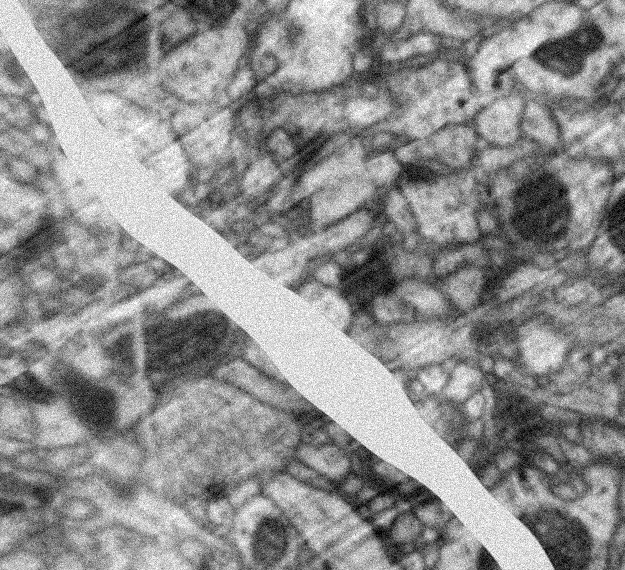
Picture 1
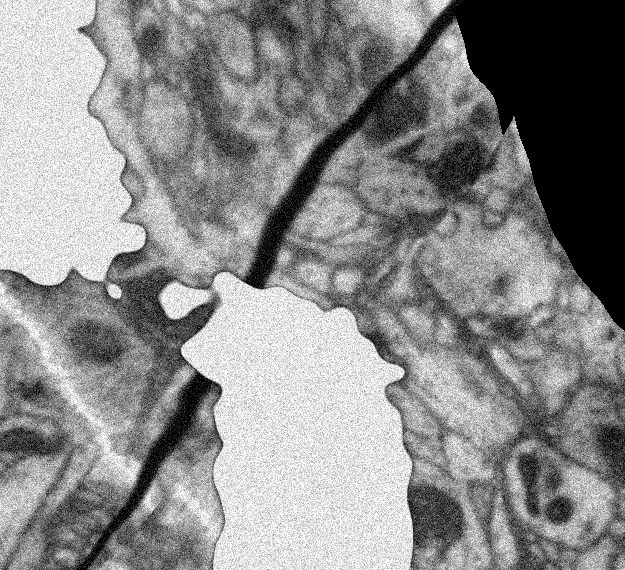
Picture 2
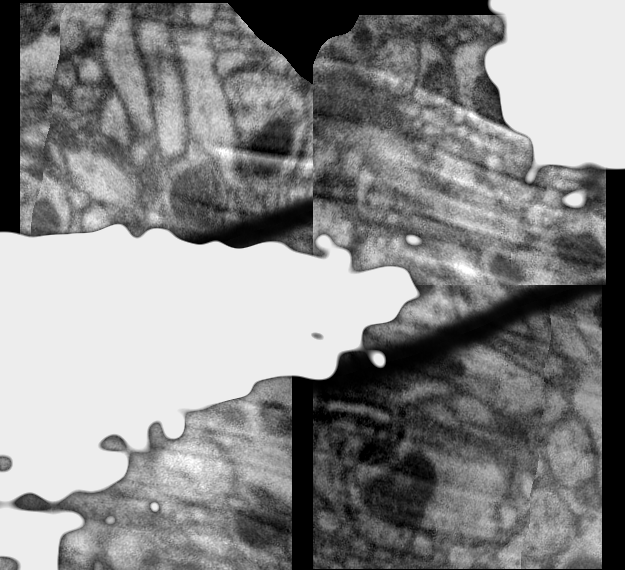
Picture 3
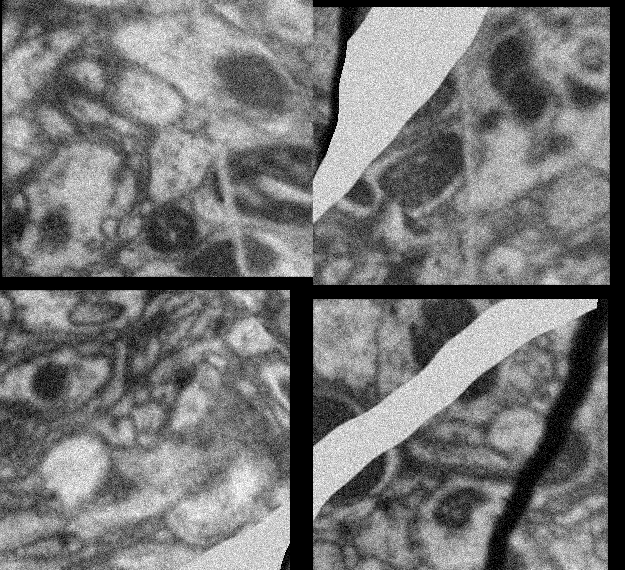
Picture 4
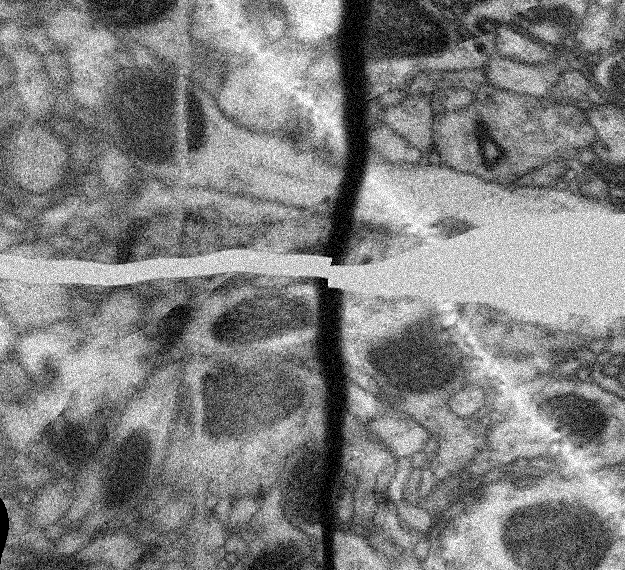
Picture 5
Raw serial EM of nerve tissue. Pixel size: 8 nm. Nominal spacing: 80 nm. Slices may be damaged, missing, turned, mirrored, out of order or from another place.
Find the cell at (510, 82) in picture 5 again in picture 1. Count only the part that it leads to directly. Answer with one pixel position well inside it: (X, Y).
(502, 123)

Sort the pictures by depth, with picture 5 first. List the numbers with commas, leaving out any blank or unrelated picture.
5, 3, 4, 2, 1

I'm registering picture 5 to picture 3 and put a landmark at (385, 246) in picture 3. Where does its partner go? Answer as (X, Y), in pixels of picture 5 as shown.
(560, 173)

